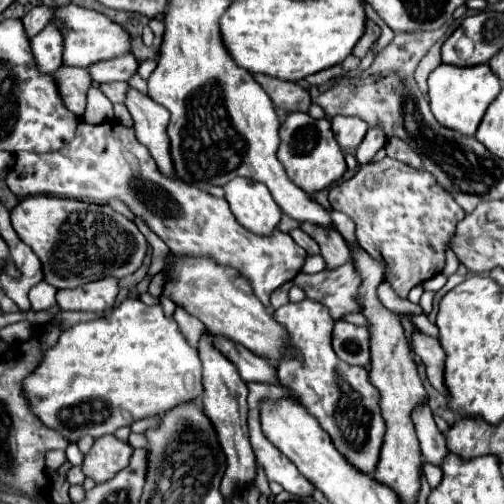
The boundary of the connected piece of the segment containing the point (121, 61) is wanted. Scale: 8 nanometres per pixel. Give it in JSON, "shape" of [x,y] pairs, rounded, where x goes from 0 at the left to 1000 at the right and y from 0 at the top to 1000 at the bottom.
{"shape":[[[248,105],[240,113],[224,113],[212,121],[192,121],[177,129],[177,149],[192,165],[212,161],[256,161],[260,149],[272,141],[276,125],[260,105]]]}

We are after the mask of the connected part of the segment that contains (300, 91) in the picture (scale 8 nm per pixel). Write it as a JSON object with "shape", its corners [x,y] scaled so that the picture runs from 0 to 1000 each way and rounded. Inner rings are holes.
{"shape":[[[518,145],[506,149],[506,161],[526,177],[526,185],[542,200],[542,208],[554,216],[581,224],[581,220],[609,220],[617,208],[613,185],[589,165],[542,157],[542,153],[530,153]]]}

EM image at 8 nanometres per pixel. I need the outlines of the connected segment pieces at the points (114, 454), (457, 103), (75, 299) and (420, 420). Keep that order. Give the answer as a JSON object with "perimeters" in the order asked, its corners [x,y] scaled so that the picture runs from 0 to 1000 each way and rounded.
{"perimeters":[[[[208,863],[185,879],[161,931],[169,946],[200,962],[224,950],[240,931],[256,923],[260,899],[264,891],[256,879],[236,875],[228,863]]],[[[966,125],[938,133],[871,129],[851,149],[851,200],[859,228],[875,248],[915,260],[923,268],[938,268],[946,260],[966,212],[978,204],[990,181],[994,181],[994,161]]],[[[196,554],[192,562],[169,562],[149,573],[113,577],[113,605],[129,617],[208,617],[208,613],[220,613],[228,605],[228,589],[236,581],[232,562],[236,562],[232,554]]],[[[847,800],[819,815],[819,839],[823,839],[823,851],[827,851],[827,867],[835,875],[835,895],[839,895],[843,915],[875,927],[875,919],[879,919],[879,911],[887,903],[883,867],[867,851],[863,831],[859,831],[855,812],[851,812]]]]}

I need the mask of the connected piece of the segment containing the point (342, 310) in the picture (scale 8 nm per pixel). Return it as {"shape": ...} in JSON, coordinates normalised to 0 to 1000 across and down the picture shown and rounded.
{"shape":[[[688,522],[669,538],[637,538],[625,546],[593,542],[581,554],[581,565],[589,562],[589,569],[605,577],[609,593],[641,601],[657,629],[673,637],[685,621],[716,617],[716,609],[708,609],[708,558],[700,526]]]}

